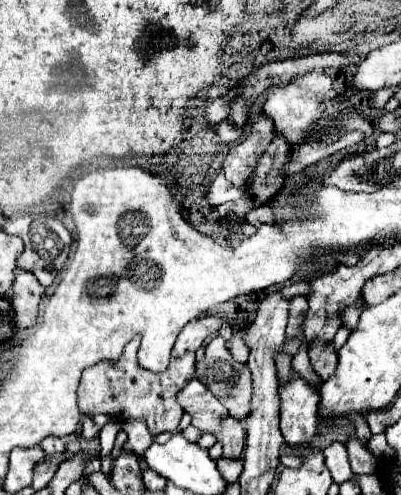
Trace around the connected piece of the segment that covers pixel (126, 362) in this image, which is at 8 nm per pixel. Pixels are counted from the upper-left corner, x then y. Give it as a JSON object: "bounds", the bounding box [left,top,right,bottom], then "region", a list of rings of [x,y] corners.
{"bounds":[78,317,224,435],"region":[[[202,317],[202,319],[194,319],[190,321],[178,335],[174,349],[172,349],[172,357],[170,357],[170,365],[164,373],[152,373],[142,369],[136,363],[136,351],[140,345],[140,339],[134,339],[132,343],[126,345],[122,357],[118,363],[110,365],[110,363],[98,363],[90,369],[84,371],[80,387],[78,387],[78,407],[84,413],[104,413],[112,419],[140,419],[148,425],[148,431],[152,435],[164,433],[164,431],[176,431],[178,423],[182,419],[182,407],[176,401],[176,393],[194,377],[194,355],[196,349],[204,343],[206,337],[214,335],[220,325],[224,323],[224,319],[218,317]]]}

